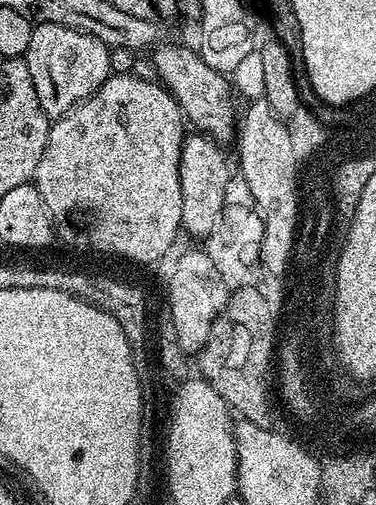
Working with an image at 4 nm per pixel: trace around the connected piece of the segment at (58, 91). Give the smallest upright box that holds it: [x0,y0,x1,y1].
[22,23,113,118]

